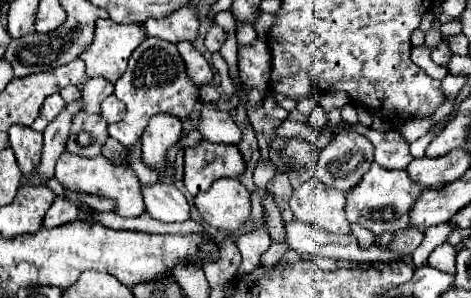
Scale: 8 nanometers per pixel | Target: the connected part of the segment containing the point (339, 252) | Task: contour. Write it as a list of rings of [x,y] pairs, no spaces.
[[[300,220],[284,222],[284,234],[288,244],[298,254],[314,254],[314,256],[328,256],[336,260],[352,260],[352,262],[388,262],[398,260],[400,256],[388,252],[380,246],[360,248],[352,234],[336,236],[320,228],[312,228],[310,224],[302,224]]]

